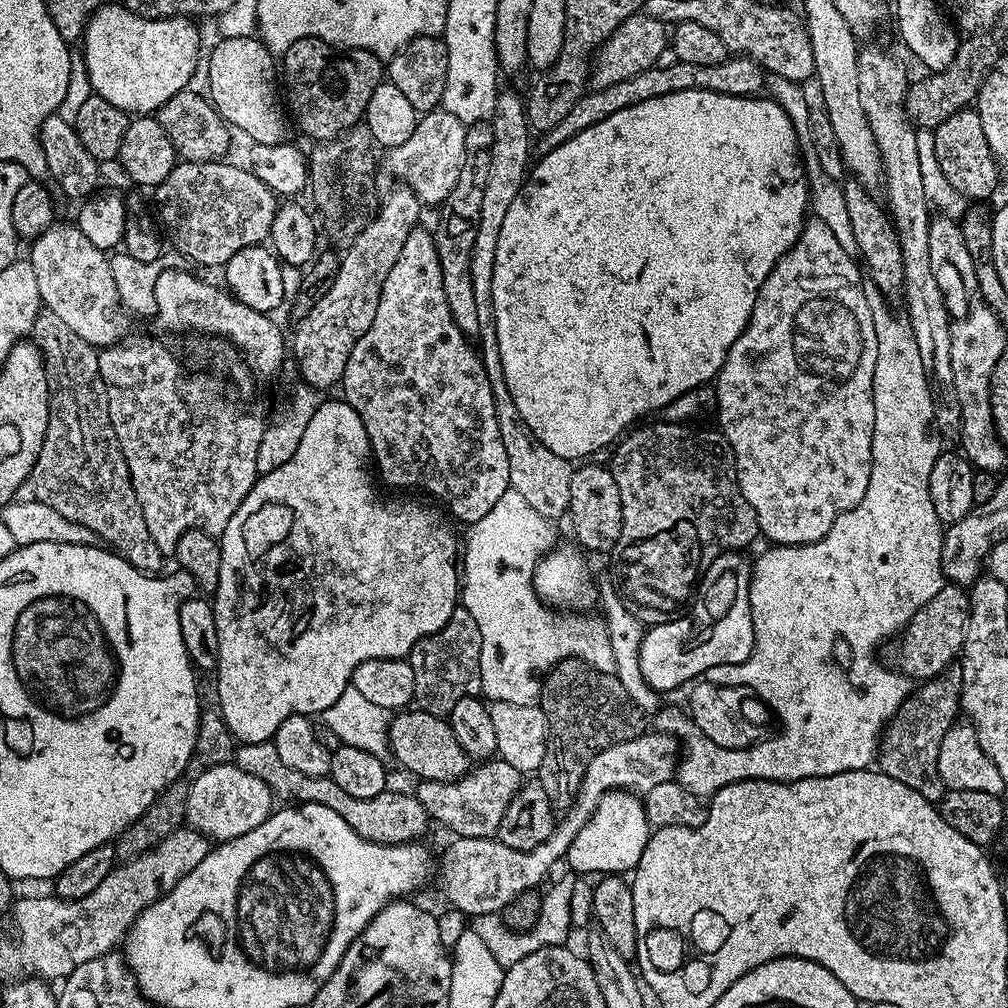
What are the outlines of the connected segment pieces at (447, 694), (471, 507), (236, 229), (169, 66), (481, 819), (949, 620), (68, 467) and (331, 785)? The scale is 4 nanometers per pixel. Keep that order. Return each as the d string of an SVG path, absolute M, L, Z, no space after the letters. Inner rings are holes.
M463 606L456 607L438 631L419 640L410 650L416 683L415 703L431 716L447 717L462 698L479 697L482 692L481 654L482 634L478 630L477 617Z
M423 226L413 228L406 238L406 246L402 246L398 254L398 262L394 262L394 266L390 266L390 274L386 274L386 282L382 286L378 310L374 314L374 322L370 322L370 330L366 330L366 334L358 338L354 350L350 350L350 358L346 362L342 377L342 385L344 384L342 396L359 414L366 426L366 434L368 441L372 443L375 463L380 463L379 475L381 477L384 475L392 484L417 484L418 487L441 496L448 503L447 511L457 521L465 520L465 525L471 526L482 520L486 514L490 514L494 502L498 502L502 494L510 491L510 462L506 454L506 446L502 446L492 383L484 369L481 353L473 345L473 349L468 345L463 330L456 325L456 320L452 317L452 308L448 305L448 292L444 289L444 268L440 265L440 256L442 257L442 252L438 247L437 237L435 235L432 237ZM388 452L396 460L388 460Z
M209 158L200 163L177 162L177 164L170 170L168 177L165 178L162 183L156 185L154 195L156 195L157 202L160 203L161 217L159 216L159 219L161 221L164 219L165 222L176 231L176 236L182 243L184 243L185 250L188 251L194 259L201 260L204 264L217 264L217 266L223 266L228 263L231 256L238 254L238 250L263 245L272 235L272 219L274 218L274 214L278 207L277 197L247 167L239 168L236 164L219 164L215 158Z
M120 2L101 3L89 15L83 29L84 65L90 74L95 95L106 98L110 106L118 106L129 114L152 114L157 108L185 91L196 72L196 59L200 56L200 32L183 14L177 14L168 24L148 24L148 20L136 20L128 12L120 12Z
M492 758L483 764L486 765L478 769L477 772L475 769L471 774L463 776L458 780L420 780L417 783L417 788L414 788L416 799L423 804L429 817L435 823L437 820L438 823L445 824L452 831L452 834L455 834L457 837L495 837L499 833L501 824L504 822L506 810L522 787L522 774L518 770L514 770L514 766L510 766L504 760Z
M945 586L941 588L934 598L930 598L928 604L924 604L908 620L906 627L903 629L904 641L900 644L900 668L899 671L905 677L920 676L919 678L932 678L937 674L943 673L944 668L952 659L961 655L964 647L964 626L968 623L968 606L970 596L963 587Z
M41 307L40 313L34 318L30 340L40 351L44 372L48 375L48 425L30 477L36 483L36 500L52 506L66 518L88 526L101 541L107 545L113 544L110 546L137 570L156 574L166 564L166 558L158 550L154 538L150 538L150 530L146 530L140 503L132 489L128 463L108 417L108 394L98 370L100 352L74 330L70 330L53 310L45 307Z
M275 743L266 744L246 744L239 749L238 760L239 767L245 772L261 776L279 797L289 796L289 801L299 802L300 804L317 804L318 806L328 806L330 810L334 810L334 814L338 814L342 818L342 822L349 824L353 830L362 838L369 840L372 837L372 828L376 828L376 824L372 824L372 805L367 805L368 798L350 798L350 794L346 794L346 790L342 790L342 786L338 786L338 782L334 782L328 776L304 776L298 770L294 770L290 766L286 766L286 762L282 762L282 758L278 758L278 750Z

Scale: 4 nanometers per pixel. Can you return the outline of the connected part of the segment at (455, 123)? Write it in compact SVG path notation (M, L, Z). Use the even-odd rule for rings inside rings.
M437 110L425 112L416 121L410 138L396 148L387 149L388 168L401 180L403 187L419 198L421 205L443 205L462 174L466 158L466 134L463 120Z

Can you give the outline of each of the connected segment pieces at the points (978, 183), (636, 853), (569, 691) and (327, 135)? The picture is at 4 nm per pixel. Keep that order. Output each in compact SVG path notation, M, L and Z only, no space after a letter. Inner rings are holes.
M957 110L948 116L934 130L934 150L937 152L941 174L945 175L954 190L961 197L988 198L996 188L996 166L998 160L988 144L988 138L982 130L980 115L974 110Z
M624 788L610 789L601 796L595 812L569 846L566 862L578 872L609 875L629 873L641 860L651 833L643 799L624 791Z
M563 660L547 673L542 686L542 695L538 707L546 714L548 731L556 728L554 739L580 740L580 744L606 744L608 747L616 743L630 742L646 731L644 712L632 701L633 693L622 684L619 678L611 672L598 670L587 660Z
M317 36L302 38L294 42L290 50L282 53L282 60L284 60L284 66L282 62L282 88L285 93L288 91L288 98L286 94L287 111L291 119L292 116L296 119L297 126L312 140L332 142L351 133L352 129L357 127L365 117L370 96L386 76L385 65L372 52L361 48L337 50L325 40L319 40Z

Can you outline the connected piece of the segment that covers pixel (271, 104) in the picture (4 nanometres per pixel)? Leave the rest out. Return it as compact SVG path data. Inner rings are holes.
M230 37L230 38L222 38L219 41L220 44L216 45L211 56L210 56L210 62L208 64L210 68L210 86L212 88L212 102L215 106L215 109L217 110L217 113L220 115L220 113L232 124L234 124L236 127L244 130L250 137L251 141L253 143L262 144L262 145L272 145L272 144L279 144L285 139L285 128L284 128L284 116L286 120L286 114L284 111L284 104L280 95L280 88L278 85L278 66L276 63L276 66L274 64L275 57L273 56L273 53L268 51L268 48L265 47L262 40L258 39L257 37Z

